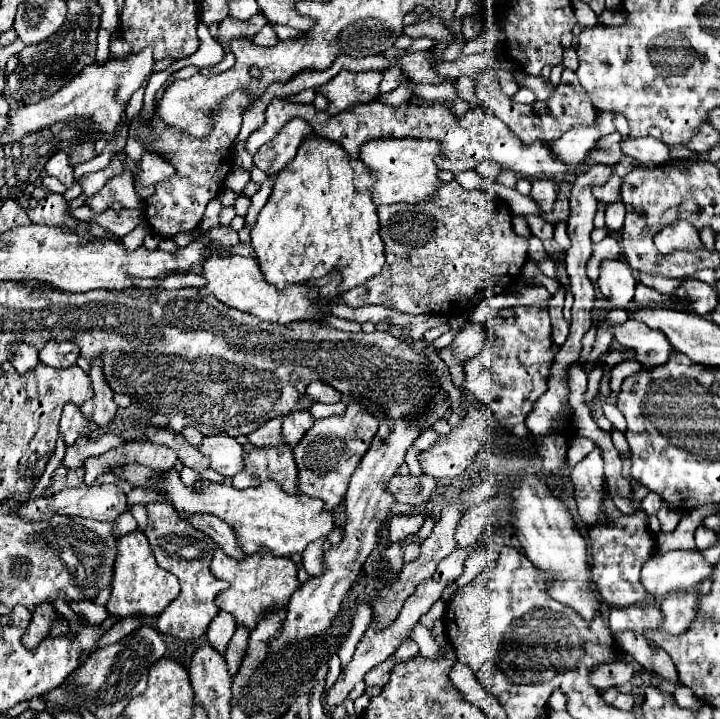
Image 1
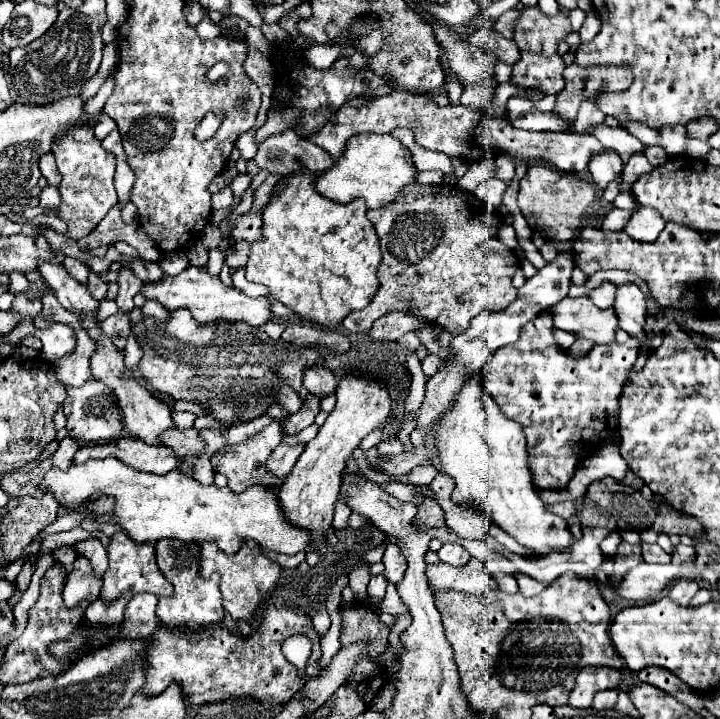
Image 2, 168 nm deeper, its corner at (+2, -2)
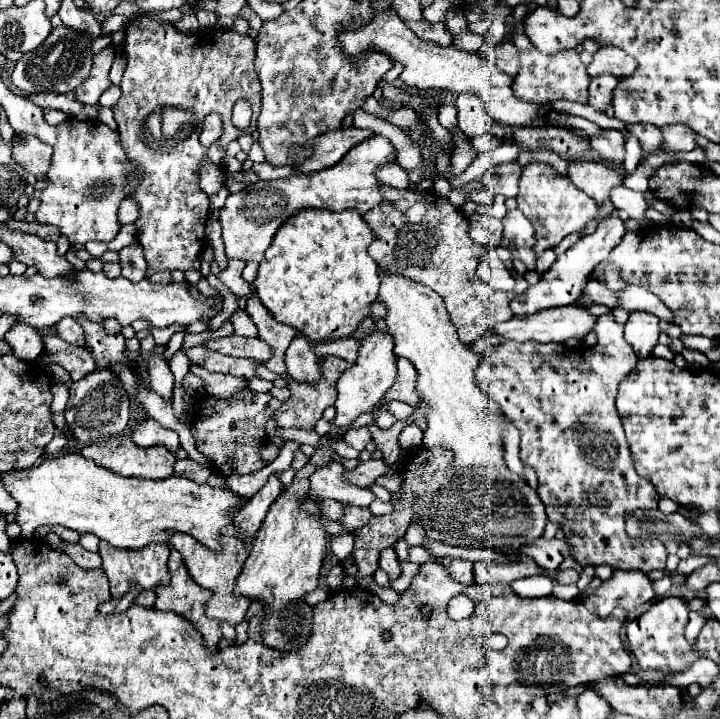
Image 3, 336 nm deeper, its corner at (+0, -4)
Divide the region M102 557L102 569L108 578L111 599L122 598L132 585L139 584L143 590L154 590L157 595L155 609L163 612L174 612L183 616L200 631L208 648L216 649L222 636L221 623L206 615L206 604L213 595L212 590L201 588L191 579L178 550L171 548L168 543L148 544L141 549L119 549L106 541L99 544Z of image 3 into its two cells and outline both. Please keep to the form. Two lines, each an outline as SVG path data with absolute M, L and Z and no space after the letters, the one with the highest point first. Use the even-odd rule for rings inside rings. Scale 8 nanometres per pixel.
M106 541L99 544L98 553L102 557L102 569L108 578L111 599L122 598L132 585L139 584L143 590L156 590L160 586L170 586L167 562L171 547L168 543L148 544L141 549L119 549Z
M171 548L168 562L167 562L168 573L170 574L170 586L160 586L156 588L155 592L157 595L157 600L155 601L155 609L163 612L174 612L179 616L183 616L192 625L200 631L200 635L204 638L204 643L208 648L216 649L219 645L222 636L221 623L216 621L214 618L208 618L206 615L206 604L210 600L211 595L213 595L212 590L207 590L206 588L201 588L191 579L191 576L184 565L184 561L180 552L178 550Z

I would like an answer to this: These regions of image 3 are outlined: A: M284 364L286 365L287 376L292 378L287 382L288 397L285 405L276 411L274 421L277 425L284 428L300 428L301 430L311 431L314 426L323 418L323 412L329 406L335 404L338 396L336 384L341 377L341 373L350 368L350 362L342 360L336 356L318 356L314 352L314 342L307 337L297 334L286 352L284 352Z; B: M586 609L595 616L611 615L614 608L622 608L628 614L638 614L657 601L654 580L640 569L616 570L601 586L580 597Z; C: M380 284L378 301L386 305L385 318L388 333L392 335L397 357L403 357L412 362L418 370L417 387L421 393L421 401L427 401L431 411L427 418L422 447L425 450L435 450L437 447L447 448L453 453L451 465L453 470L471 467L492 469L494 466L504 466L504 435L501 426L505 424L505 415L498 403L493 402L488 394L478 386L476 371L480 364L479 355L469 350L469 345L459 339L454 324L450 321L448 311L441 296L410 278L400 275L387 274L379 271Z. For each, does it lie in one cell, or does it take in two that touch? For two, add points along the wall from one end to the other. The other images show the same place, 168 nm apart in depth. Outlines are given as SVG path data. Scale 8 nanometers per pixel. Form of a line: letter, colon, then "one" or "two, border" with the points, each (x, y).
A: two, border (324, 358), (321, 362), (322, 375), (320, 379), (313, 383), (292, 380)
B: one
C: one

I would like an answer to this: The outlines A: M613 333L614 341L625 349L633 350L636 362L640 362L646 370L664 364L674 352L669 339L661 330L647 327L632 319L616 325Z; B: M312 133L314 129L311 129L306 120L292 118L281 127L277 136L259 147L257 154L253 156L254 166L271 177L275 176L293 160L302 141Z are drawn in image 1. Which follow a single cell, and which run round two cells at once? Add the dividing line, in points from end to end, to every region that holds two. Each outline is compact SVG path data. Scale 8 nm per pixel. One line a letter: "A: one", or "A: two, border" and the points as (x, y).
A: one
B: one

